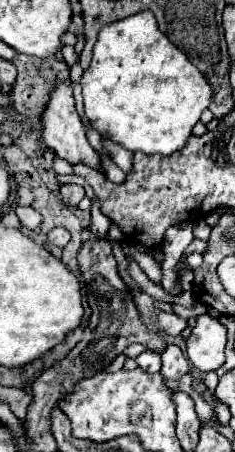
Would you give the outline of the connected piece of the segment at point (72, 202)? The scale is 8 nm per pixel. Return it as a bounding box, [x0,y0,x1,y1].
[60,183,84,207]

